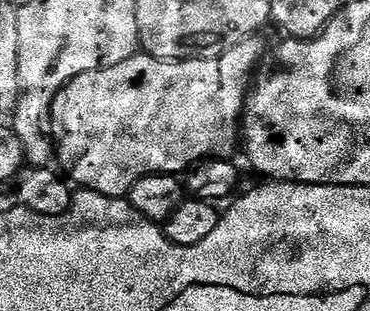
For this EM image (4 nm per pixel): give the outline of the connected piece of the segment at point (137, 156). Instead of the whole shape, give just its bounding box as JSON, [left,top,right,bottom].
[52,38,265,198]

